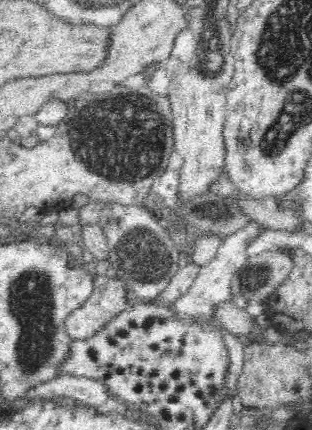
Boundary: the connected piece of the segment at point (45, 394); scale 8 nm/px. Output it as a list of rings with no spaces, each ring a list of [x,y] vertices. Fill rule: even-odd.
[[[56,375],[48,381],[30,387],[22,397],[29,400],[37,397],[49,400],[70,397],[77,404],[99,406],[108,400],[109,393],[106,391],[106,385],[100,381],[72,375]]]

